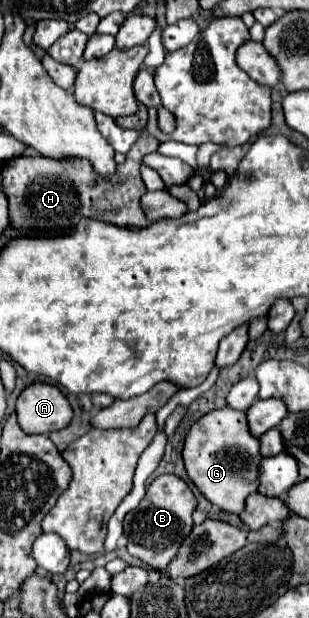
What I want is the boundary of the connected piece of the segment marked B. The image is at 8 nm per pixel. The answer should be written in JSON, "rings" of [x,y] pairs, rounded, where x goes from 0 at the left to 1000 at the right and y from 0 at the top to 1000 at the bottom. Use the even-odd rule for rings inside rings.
{"rings":[[[563,767],[511,770],[479,786],[472,803],[460,806],[447,825],[421,825],[401,838],[401,864],[414,871],[414,893],[485,916],[531,922],[544,909],[576,896],[583,877],[621,858],[628,825],[634,825],[634,803],[589,773]]]}

